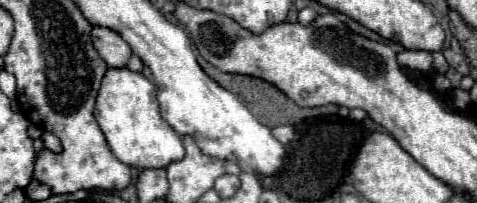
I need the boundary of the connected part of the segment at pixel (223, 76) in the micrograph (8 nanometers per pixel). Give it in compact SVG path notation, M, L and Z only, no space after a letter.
M200 61L202 69L218 83L222 85L224 89L228 89L230 93L234 93L248 109L250 113L262 123L262 125L268 125L268 127L276 127L276 125L296 125L300 123L302 119L306 117L316 117L316 115L330 115L330 113L336 113L338 107L336 105L326 105L326 107L298 107L292 99L288 99L282 91L278 91L272 83L266 83L264 79L258 79L258 77L248 77L248 75L234 75L234 73L224 73L216 67L212 67L208 61Z

